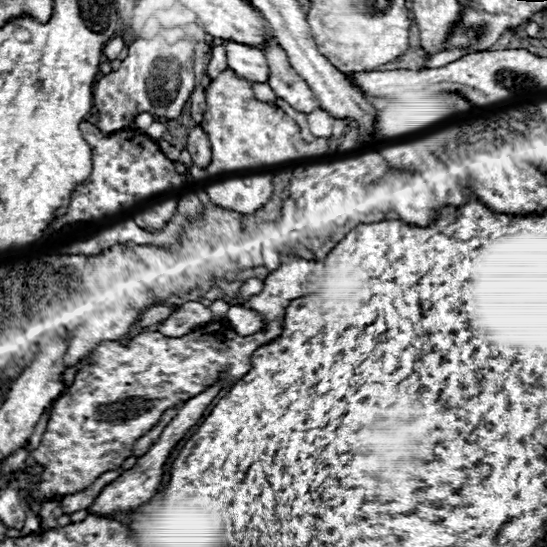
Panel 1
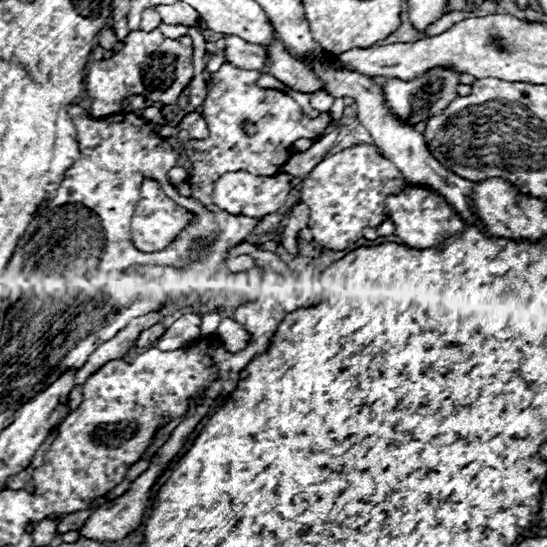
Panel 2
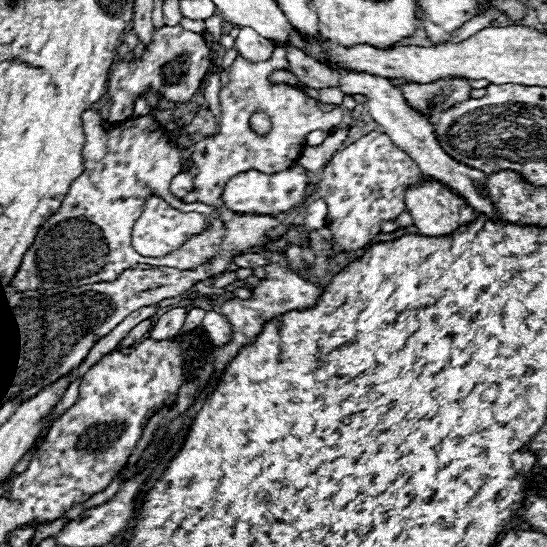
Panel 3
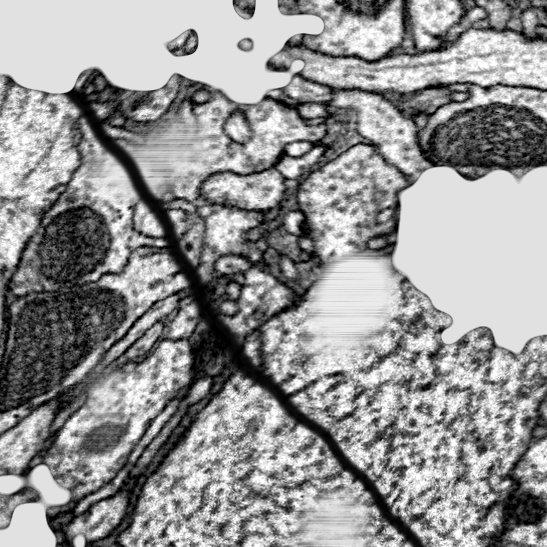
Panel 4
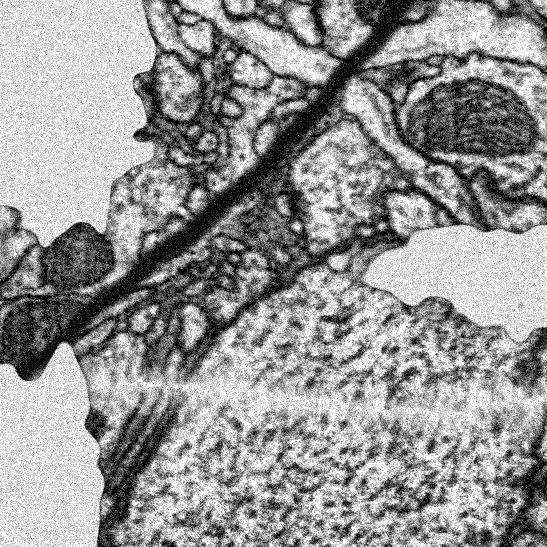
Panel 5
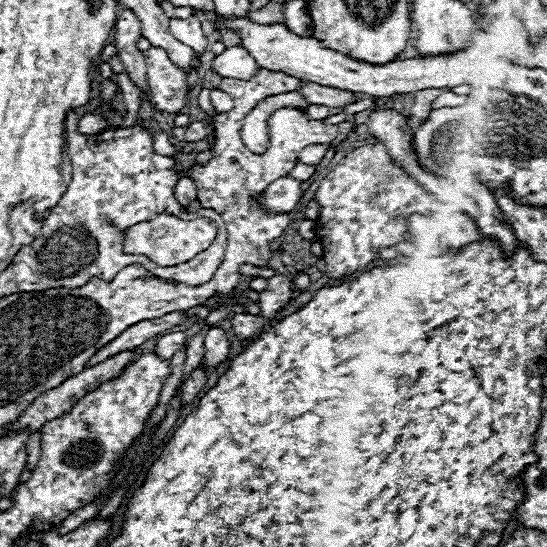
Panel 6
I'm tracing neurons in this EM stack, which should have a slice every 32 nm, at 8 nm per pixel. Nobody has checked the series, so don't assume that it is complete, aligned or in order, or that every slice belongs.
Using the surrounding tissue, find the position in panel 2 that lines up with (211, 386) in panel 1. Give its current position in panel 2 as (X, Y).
(201, 407)

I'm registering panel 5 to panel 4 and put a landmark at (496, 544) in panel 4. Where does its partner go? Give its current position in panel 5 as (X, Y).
(525, 520)

